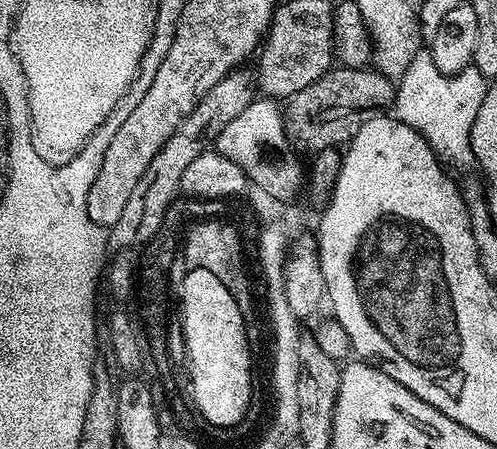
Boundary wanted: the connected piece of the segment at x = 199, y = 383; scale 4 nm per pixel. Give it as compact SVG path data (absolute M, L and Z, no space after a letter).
M191 268L184 274L186 276L181 280L181 328L185 331L185 352L189 355L192 403L207 423L217 428L231 428L248 414L249 399L253 396L253 360L249 357L251 341L245 333L243 314L239 314L239 306L235 298L231 298L231 290L227 290L211 270Z

